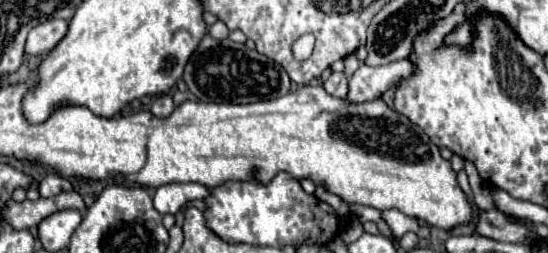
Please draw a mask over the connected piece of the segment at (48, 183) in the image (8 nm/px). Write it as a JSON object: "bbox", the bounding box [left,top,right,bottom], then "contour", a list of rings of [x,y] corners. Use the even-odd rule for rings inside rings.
{"bbox":[39,174,73,198],"contour":[[[47,174],[47,178],[43,178],[39,182],[39,192],[41,192],[43,198],[53,198],[59,192],[69,192],[69,190],[73,190],[71,182],[61,178],[59,174]]]}

